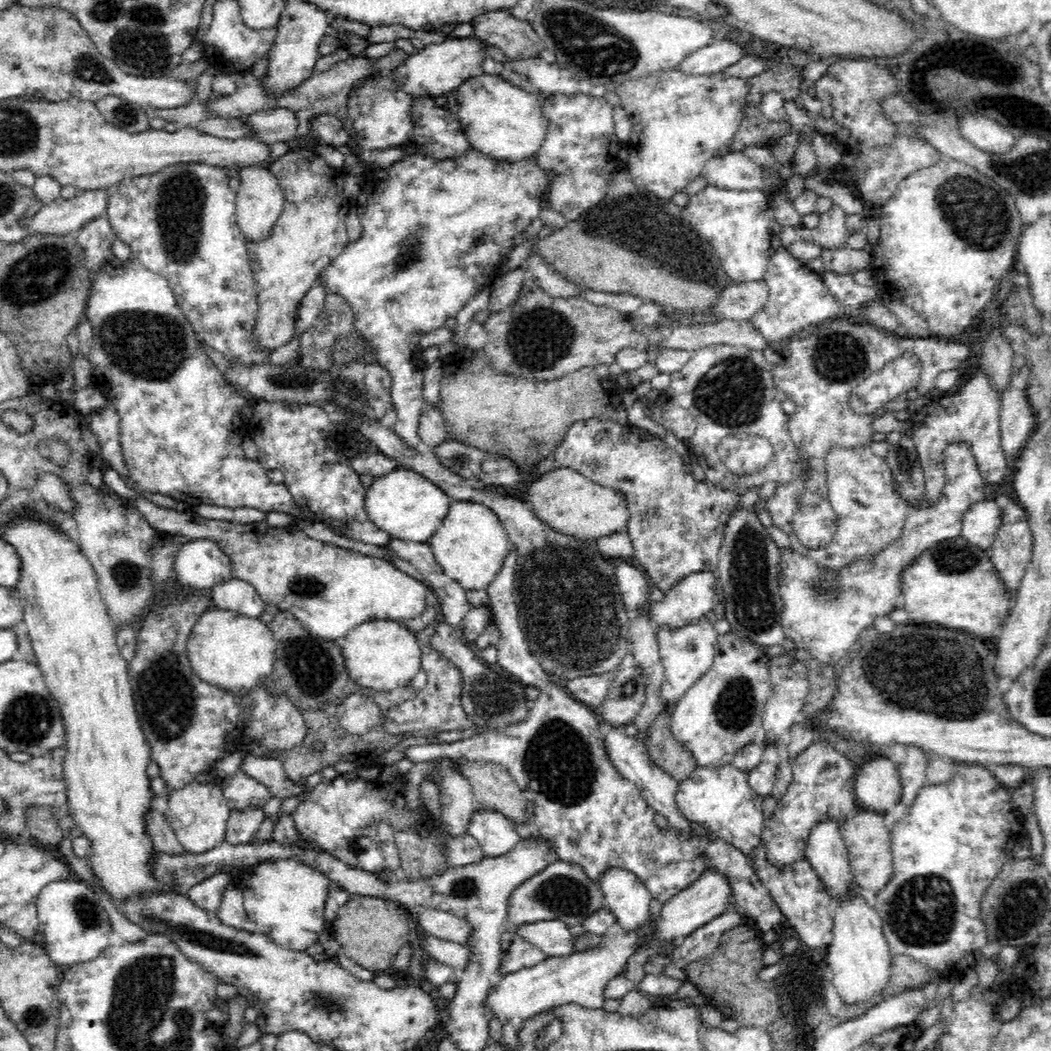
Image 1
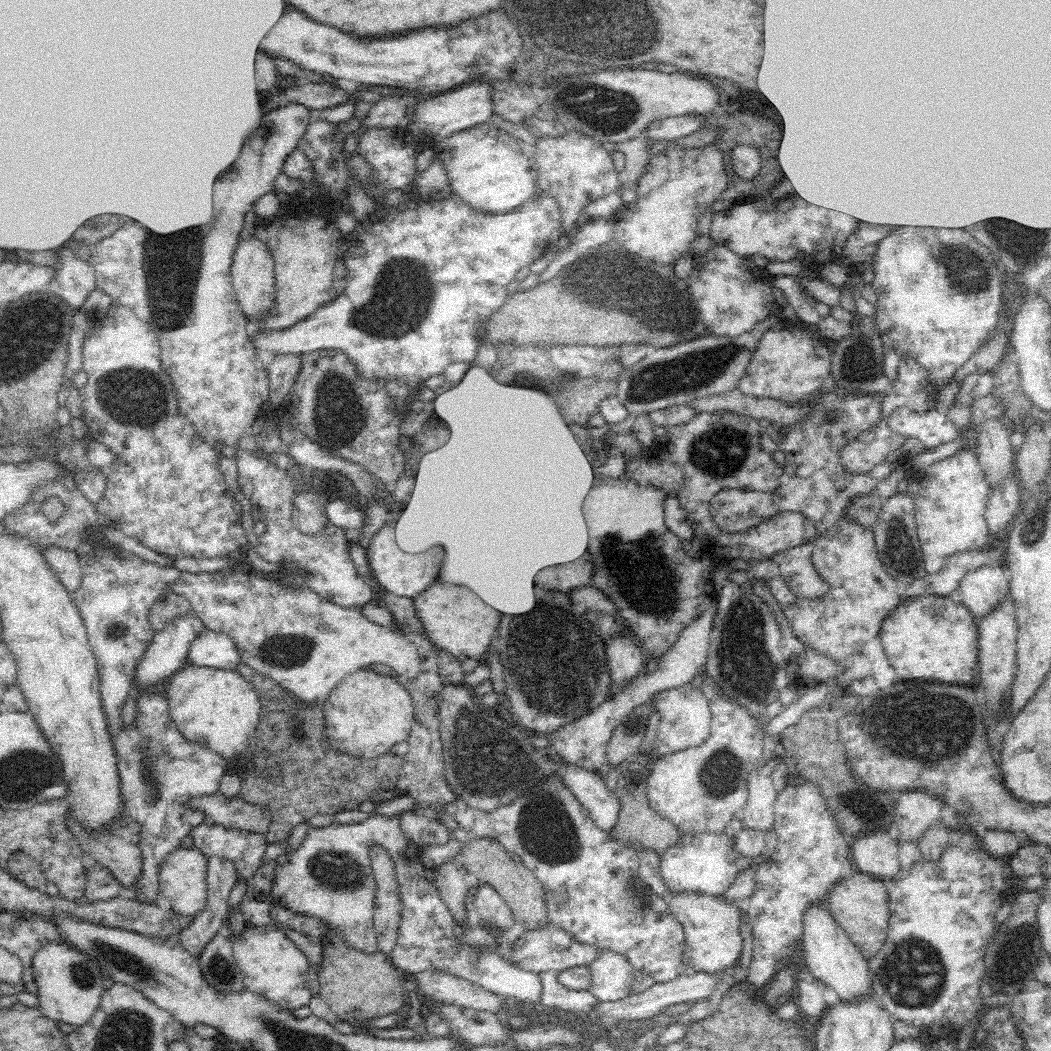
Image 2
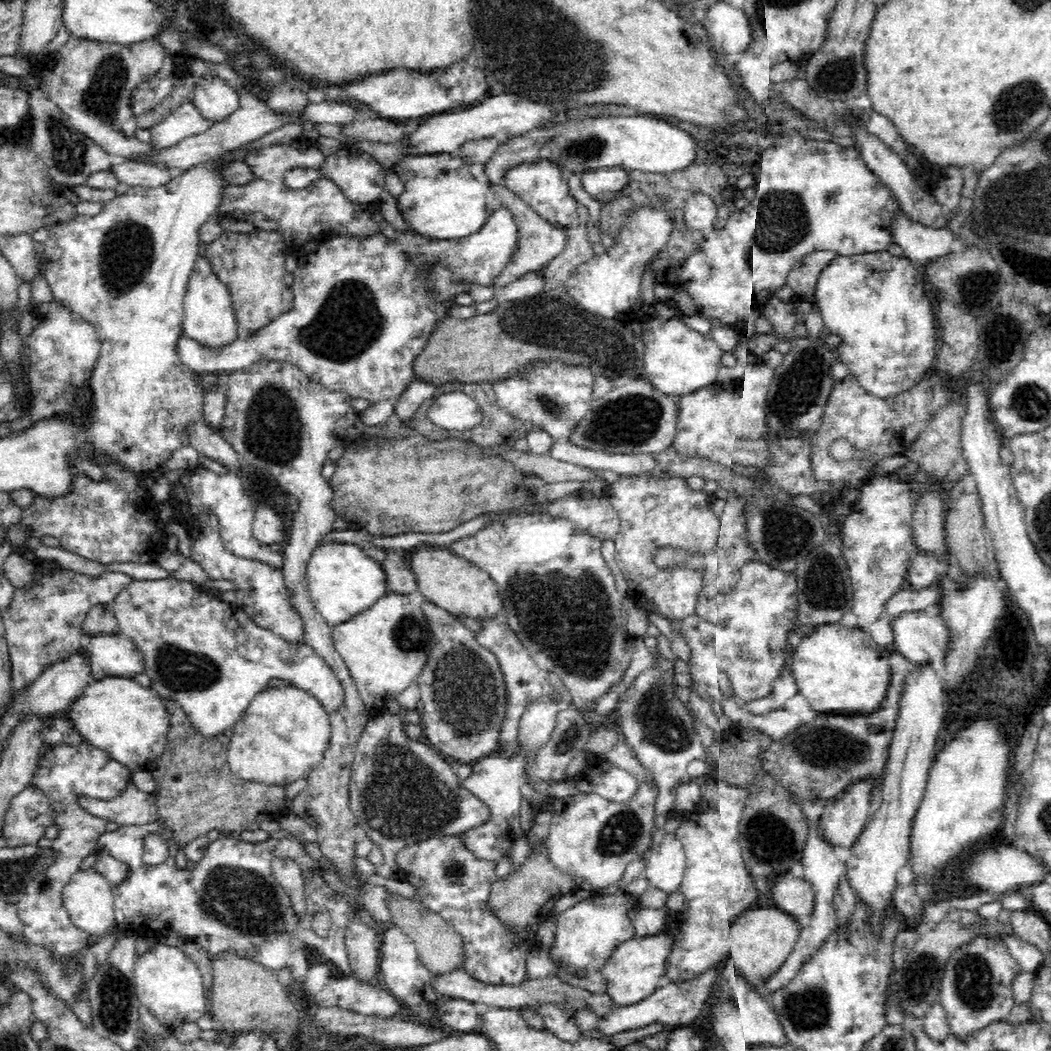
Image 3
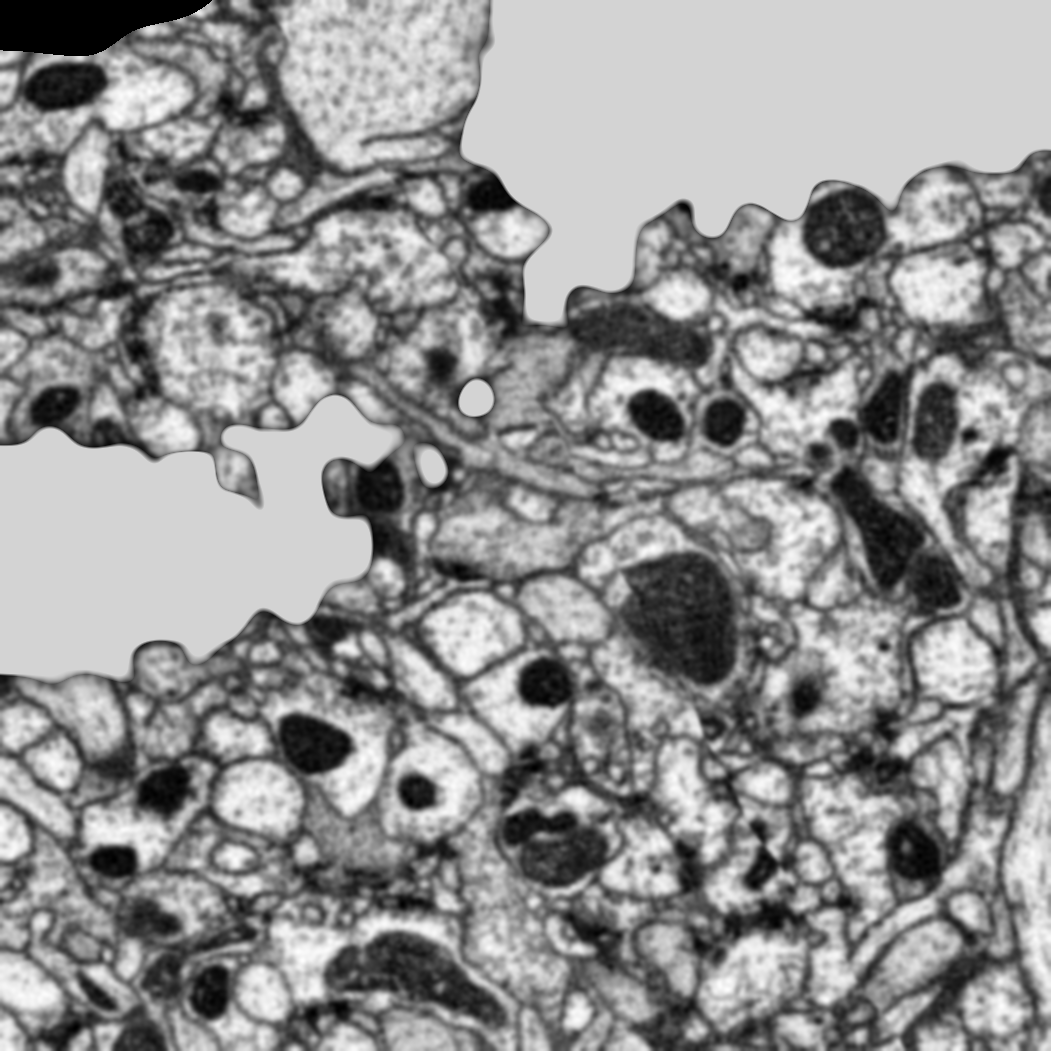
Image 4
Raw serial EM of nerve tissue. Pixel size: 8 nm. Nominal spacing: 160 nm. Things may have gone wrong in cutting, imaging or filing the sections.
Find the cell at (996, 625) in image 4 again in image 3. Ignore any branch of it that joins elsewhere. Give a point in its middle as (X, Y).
(878, 538)

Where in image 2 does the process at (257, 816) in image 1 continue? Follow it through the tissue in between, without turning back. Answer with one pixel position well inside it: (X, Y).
(222, 877)

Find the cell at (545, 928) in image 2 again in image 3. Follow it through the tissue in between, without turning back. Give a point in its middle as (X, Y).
(457, 984)

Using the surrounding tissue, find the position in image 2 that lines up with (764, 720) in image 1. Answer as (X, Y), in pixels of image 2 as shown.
(753, 773)

